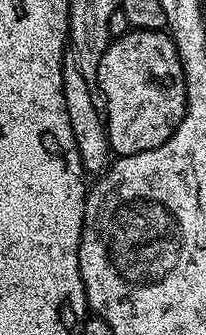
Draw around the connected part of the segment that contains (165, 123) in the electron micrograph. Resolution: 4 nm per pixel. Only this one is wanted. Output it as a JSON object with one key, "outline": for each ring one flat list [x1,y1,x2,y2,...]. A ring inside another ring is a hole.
{"outline":[[131,28,126,32,130,33,115,36,104,51,104,59,100,59,98,68,97,87,104,102,110,148,120,157,160,147,160,143,174,134,186,110,184,71,170,34,161,29]]}

